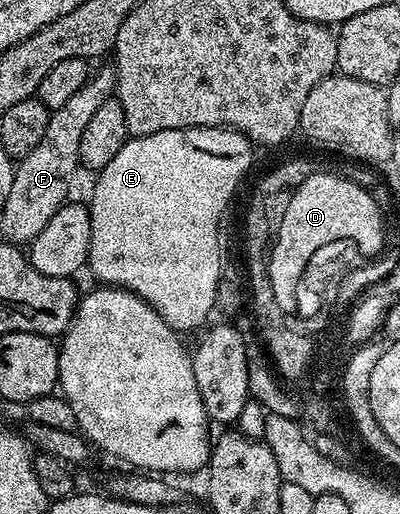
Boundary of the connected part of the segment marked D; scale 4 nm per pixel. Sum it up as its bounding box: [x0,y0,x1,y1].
[269,170,377,313]

